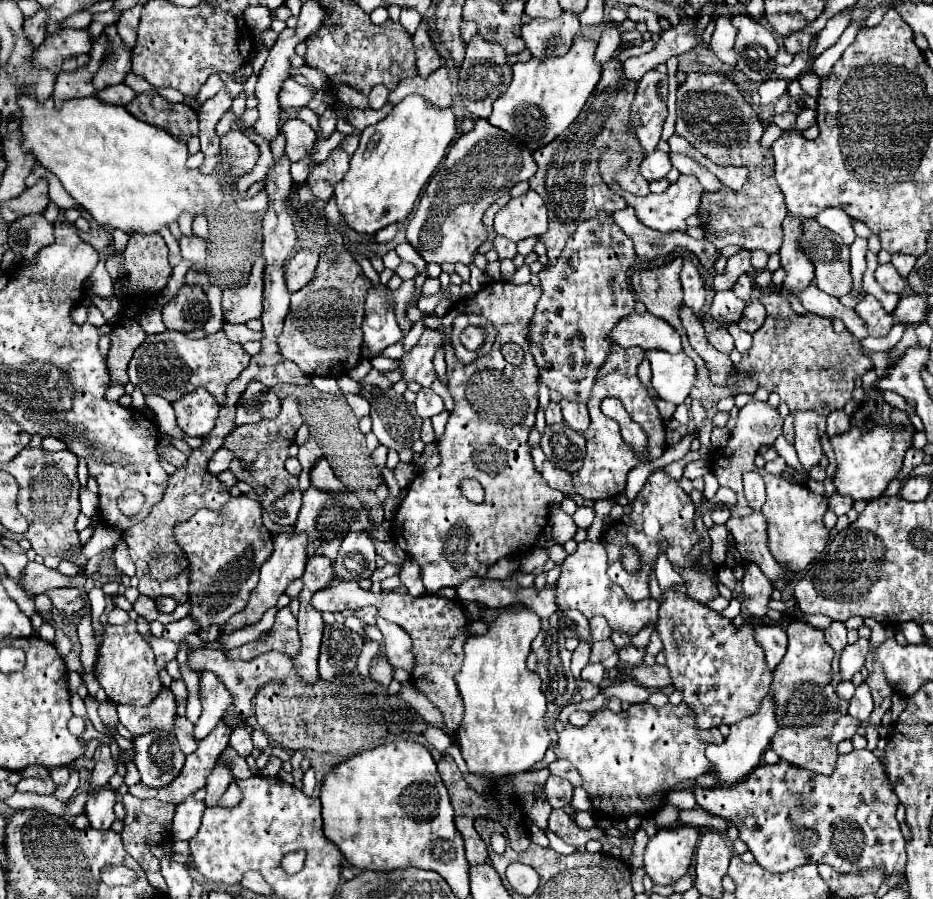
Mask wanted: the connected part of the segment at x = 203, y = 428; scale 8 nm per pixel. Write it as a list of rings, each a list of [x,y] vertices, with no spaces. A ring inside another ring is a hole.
[[[205,388],[183,394],[179,400],[171,402],[171,406],[175,410],[177,424],[181,424],[181,430],[185,430],[187,436],[203,438],[213,430],[219,404]]]

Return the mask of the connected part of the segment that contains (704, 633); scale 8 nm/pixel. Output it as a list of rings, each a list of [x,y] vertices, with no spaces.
[[[673,590],[667,592],[667,600],[659,606],[659,620],[657,628],[663,640],[665,652],[665,666],[669,668],[673,688],[683,694],[683,702],[691,706],[699,730],[721,726],[721,724],[735,724],[741,718],[747,718],[761,706],[761,700],[769,694],[769,686],[773,682],[773,672],[765,666],[765,654],[761,646],[755,642],[755,626],[743,624],[741,628],[733,626],[733,622],[719,612],[709,610],[707,606],[691,600],[687,594],[677,594]]]

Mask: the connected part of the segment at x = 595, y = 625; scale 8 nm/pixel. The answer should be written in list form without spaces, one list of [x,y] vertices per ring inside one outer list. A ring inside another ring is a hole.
[[[595,616],[589,620],[591,622],[591,634],[593,634],[593,640],[599,642],[599,640],[609,640],[611,638],[611,628],[609,624],[605,622],[605,618],[601,616]]]

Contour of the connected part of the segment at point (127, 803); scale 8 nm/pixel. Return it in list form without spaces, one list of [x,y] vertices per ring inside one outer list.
[[[125,794],[121,802],[123,802],[125,812],[127,812],[125,828],[123,828],[123,832],[121,832],[125,850],[143,866],[145,872],[159,872],[159,858],[155,858],[155,856],[149,852],[149,844],[155,844],[155,846],[157,846],[159,842],[169,840],[169,828],[171,828],[175,804],[165,804],[165,802],[155,800],[155,798],[139,800],[139,798],[131,796],[131,794]]]

